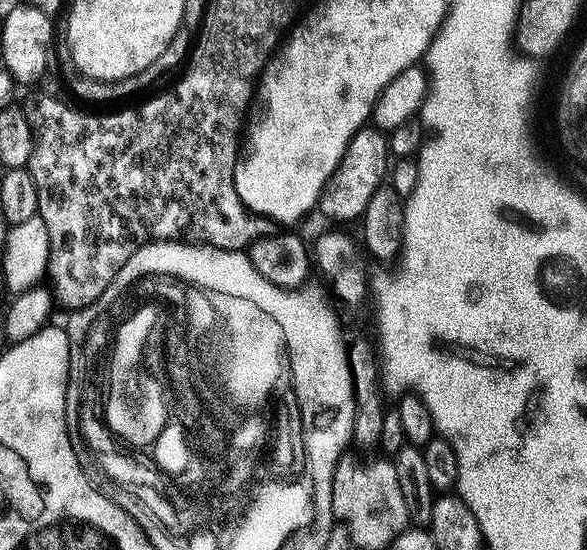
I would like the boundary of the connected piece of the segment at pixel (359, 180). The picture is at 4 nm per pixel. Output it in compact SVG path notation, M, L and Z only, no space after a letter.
M367 124L355 132L352 140L344 148L344 156L336 164L332 176L324 184L322 194L318 197L317 213L331 218L334 222L350 222L361 219L362 213L368 208L368 200L372 200L372 192L387 181L388 167L392 155L387 135L377 130L372 124Z

